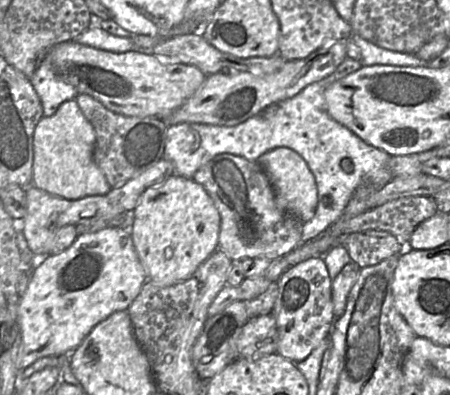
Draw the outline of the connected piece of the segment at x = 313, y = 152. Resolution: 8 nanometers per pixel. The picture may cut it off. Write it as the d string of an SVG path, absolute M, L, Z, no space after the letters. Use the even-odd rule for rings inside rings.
M347 56L329 76L308 85L292 98L266 107L259 114L238 125L221 126L190 122L169 125L163 157L173 163L174 174L193 178L201 165L222 153L258 162L262 154L276 147L293 149L306 161L317 185L316 212L312 219L303 222L301 229L302 242L314 239L340 218L355 189L363 180L370 180L375 189L379 190L393 179L389 167L391 156L384 150L367 144L354 132L335 121L326 109L324 93L328 86L361 67L360 61ZM344 159L353 163L352 172L342 169L341 162Z

